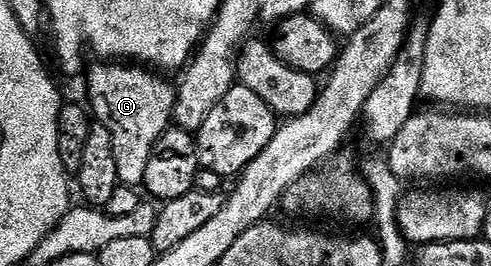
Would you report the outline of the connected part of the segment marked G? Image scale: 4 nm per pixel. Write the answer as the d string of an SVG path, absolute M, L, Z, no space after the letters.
M103 60L86 71L87 98L90 113L98 125L109 128L113 136L113 156L117 156L117 176L124 186L136 188L143 186L145 168L149 164L149 156L157 144L160 136L172 125L175 116L176 87L166 82L164 75L159 72L152 73L150 69L139 64L124 64L119 60Z

